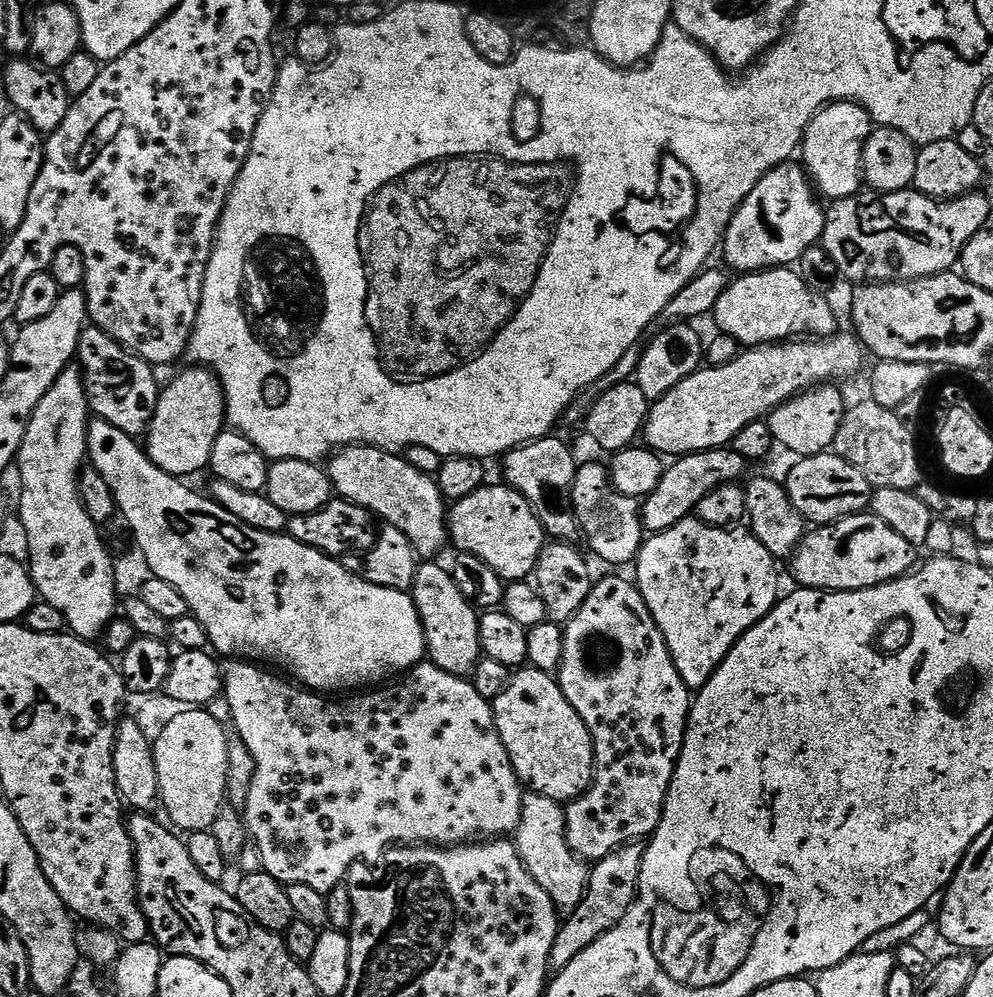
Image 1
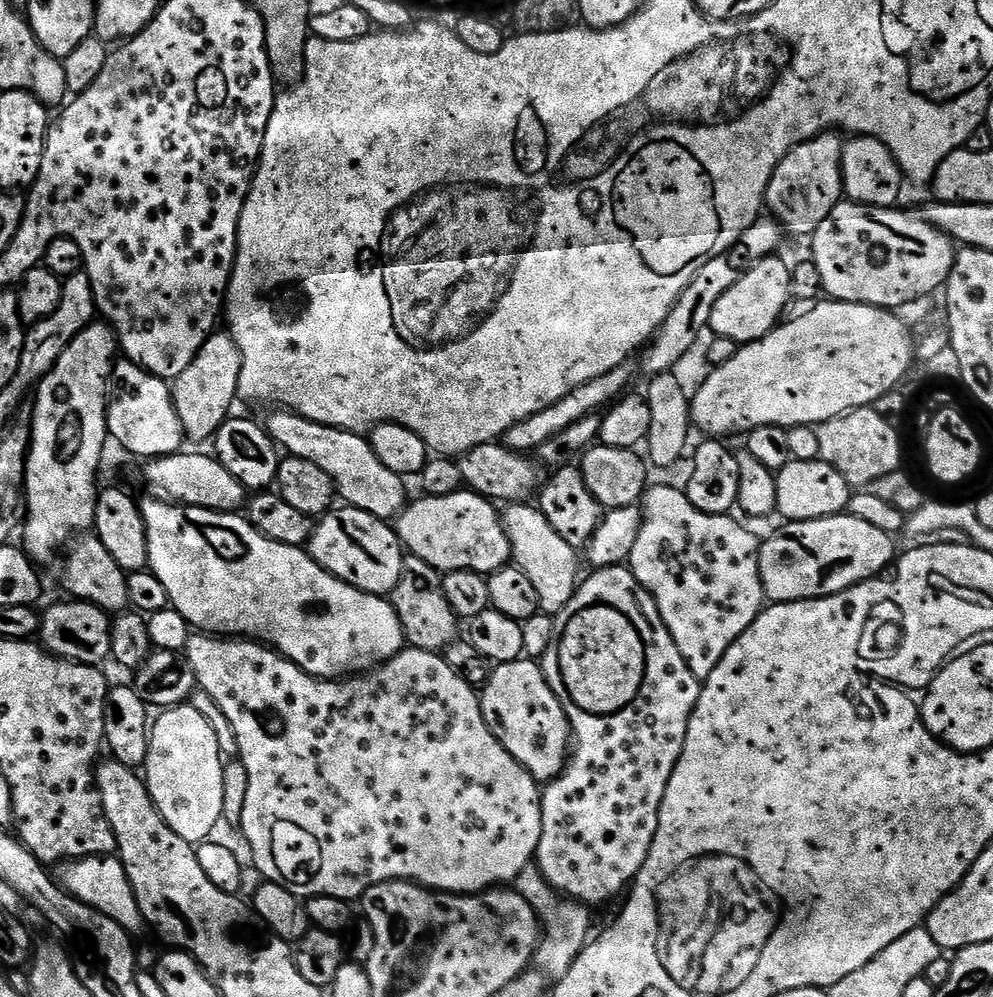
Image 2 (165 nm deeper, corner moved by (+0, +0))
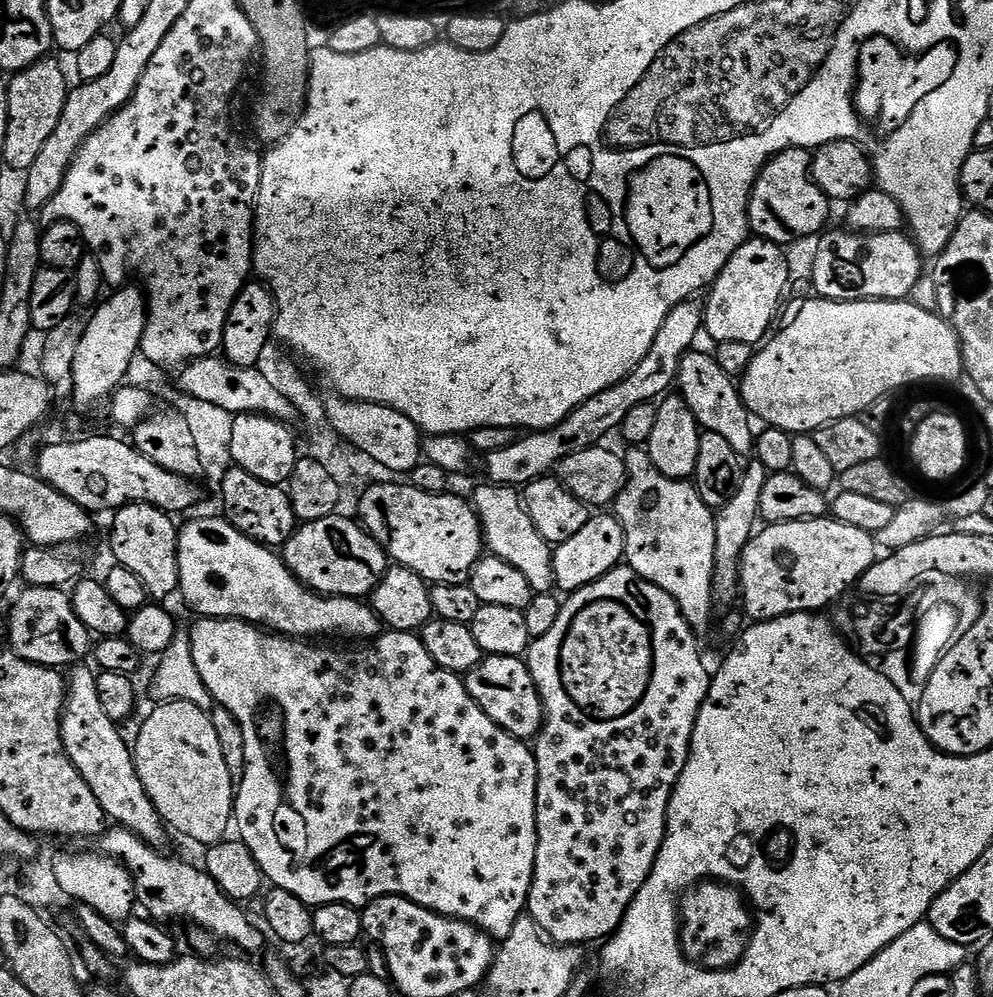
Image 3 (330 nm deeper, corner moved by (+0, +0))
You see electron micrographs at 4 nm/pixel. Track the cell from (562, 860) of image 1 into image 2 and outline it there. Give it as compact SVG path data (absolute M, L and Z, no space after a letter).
M536 866L523 868L516 875L514 888L522 894L522 898L526 898L526 902L530 902L542 929L534 955L535 967L543 972L549 981L561 980L590 939L588 931L592 928L592 916L588 913L591 912L589 905L557 892Z

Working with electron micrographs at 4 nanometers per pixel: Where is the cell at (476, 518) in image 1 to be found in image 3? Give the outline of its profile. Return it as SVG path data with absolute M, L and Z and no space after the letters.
M368 484L359 493L359 523L384 547L389 561L414 570L433 584L462 584L485 551L476 509L453 494L426 494L408 486Z

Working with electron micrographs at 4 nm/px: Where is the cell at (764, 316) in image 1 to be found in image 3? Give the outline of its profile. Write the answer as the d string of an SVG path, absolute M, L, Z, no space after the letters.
M749 238L732 255L730 262L726 262L726 266L710 285L709 292L712 293L708 296L708 304L703 305L702 328L706 336L708 332L712 342L746 342L756 346L769 335L768 327L771 326L772 319L780 308L780 299L788 288L788 260L784 257L784 252L781 245Z

